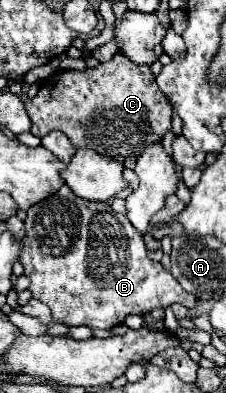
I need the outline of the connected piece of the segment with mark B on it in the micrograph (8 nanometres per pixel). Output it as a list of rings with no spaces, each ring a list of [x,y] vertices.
[[[63,184],[55,194],[27,210],[25,226],[27,252],[23,250],[21,264],[31,280],[29,290],[67,326],[113,328],[129,314],[145,314],[171,304],[193,308],[197,302],[161,262],[147,258],[143,236],[109,202],[83,200]]]

